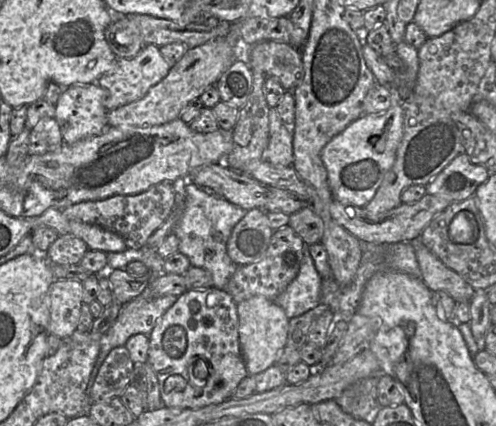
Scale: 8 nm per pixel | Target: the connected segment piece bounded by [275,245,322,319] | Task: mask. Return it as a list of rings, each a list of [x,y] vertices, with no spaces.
[[[307,245],[297,276],[278,295],[275,302],[289,319],[300,316],[321,303],[321,284],[322,278]]]

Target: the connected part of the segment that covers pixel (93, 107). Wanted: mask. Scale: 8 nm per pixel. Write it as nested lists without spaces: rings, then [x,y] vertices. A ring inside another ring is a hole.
[[[97,82],[74,84],[65,89],[55,104],[55,117],[64,143],[102,134],[107,125],[105,91]]]

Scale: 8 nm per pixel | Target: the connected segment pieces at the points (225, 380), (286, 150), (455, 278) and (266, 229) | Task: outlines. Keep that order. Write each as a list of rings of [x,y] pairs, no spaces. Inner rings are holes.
[[[210,287],[188,290],[158,319],[149,336],[148,363],[159,381],[165,407],[199,409],[221,404],[230,397],[217,396],[223,389],[232,390],[249,374],[242,356],[239,341],[238,308],[225,290]],[[199,360],[207,363],[209,377],[197,380],[193,367]]]
[[[275,108],[269,113],[270,140],[265,152],[265,159],[277,166],[292,166],[293,132],[291,126],[283,123]]]
[[[416,238],[410,241],[414,247],[421,270],[422,280],[435,292],[447,292],[455,302],[470,302],[475,290],[458,273],[444,265],[421,241]]]
[[[254,208],[234,226],[227,242],[227,253],[230,259],[238,266],[260,261],[267,251],[274,230],[269,225],[267,212]]]

